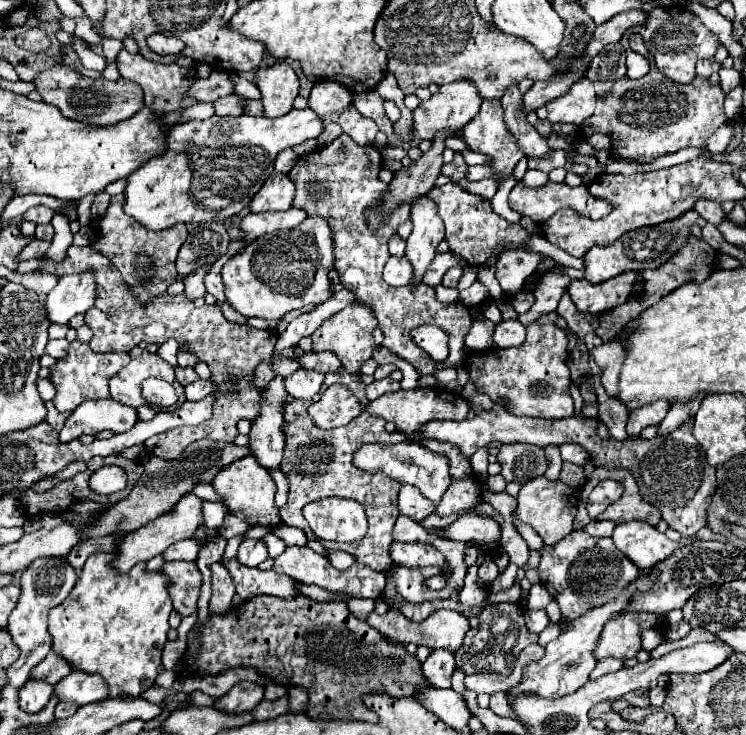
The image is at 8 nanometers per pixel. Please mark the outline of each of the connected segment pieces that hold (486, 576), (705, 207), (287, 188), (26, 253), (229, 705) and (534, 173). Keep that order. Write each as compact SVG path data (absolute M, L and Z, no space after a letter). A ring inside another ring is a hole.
M489 560L479 567L479 577L485 583L491 583L498 576L498 566Z
M698 200L696 206L694 206L694 210L696 210L706 222L710 222L710 224L714 224L714 226L718 226L720 220L726 220L726 214L724 214L724 210L722 210L722 206L720 206L718 202Z
M272 172L272 176L264 182L260 192L252 198L250 210L252 212L266 212L266 210L288 210L294 200L294 184L288 174Z
M35 239L22 249L18 256L18 261L26 261L44 256L52 241Z
M242 682L242 684L234 684L226 696L214 702L214 706L226 714L240 714L254 710L262 700L264 700L264 688L260 684Z
M528 170L524 176L524 184L528 184L530 188L537 188L548 182L548 176L540 170Z

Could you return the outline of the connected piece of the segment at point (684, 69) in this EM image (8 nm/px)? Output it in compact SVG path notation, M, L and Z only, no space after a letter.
M672 6L672 8L656 8L650 12L650 24L638 26L638 34L644 38L648 52L652 54L658 70L666 74L670 80L690 84L696 78L696 62L700 58L712 58L718 48L718 36L712 34L696 14Z

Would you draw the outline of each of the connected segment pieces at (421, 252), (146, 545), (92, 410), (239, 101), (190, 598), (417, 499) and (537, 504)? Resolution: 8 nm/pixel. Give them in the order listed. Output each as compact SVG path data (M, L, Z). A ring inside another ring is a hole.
M428 194L418 196L410 208L410 220L414 228L406 240L406 258L414 266L414 282L418 284L436 254L436 246L444 240L444 222L436 212L436 204L428 200Z
M186 494L176 506L172 512L164 514L164 516L158 516L156 520L148 522L144 528L138 528L136 532L130 532L126 534L126 538L118 544L118 550L116 550L116 562L114 562L114 568L120 570L120 572L128 572L134 564L138 562L144 562L144 560L150 560L158 554L162 554L170 544L178 542L178 540L186 540L186 538L192 538L196 528L200 528L204 522L202 522L202 500L194 494Z
M88 400L80 404L70 418L66 420L64 428L60 430L60 442L72 442L82 434L98 434L100 430L112 432L126 432L138 422L136 408L108 400Z
M230 94L230 96L224 96L224 98L216 100L214 102L216 114L218 116L242 116L242 114L246 114L244 112L244 100L246 98L238 96L238 94Z
M166 562L162 572L172 580L170 596L174 610L180 616L194 614L202 586L202 574L196 562Z
M402 484L400 494L398 494L398 510L400 510L400 514L406 514L412 520L420 522L426 516L430 516L432 512L436 512L436 506L432 506L430 500L424 498L416 486Z
M546 476L526 482L518 494L518 518L524 524L532 526L540 534L544 544L548 544L548 546L556 544L558 540L562 540L564 536L568 536L572 532L576 508L578 508L578 492L574 488L570 488L568 484L564 484L560 480L552 482Z

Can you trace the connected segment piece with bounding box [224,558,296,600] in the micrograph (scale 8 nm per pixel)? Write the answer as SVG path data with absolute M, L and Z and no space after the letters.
M236 558L228 560L224 566L232 576L232 582L236 586L236 594L240 594L244 600L250 600L250 598L262 596L262 594L280 596L280 598L296 596L294 580L290 576L276 574L274 570L262 572L258 568L242 566Z

